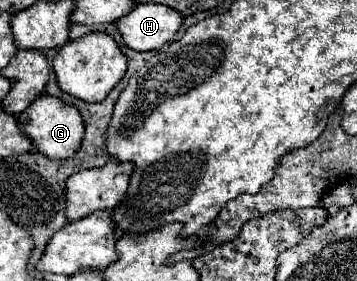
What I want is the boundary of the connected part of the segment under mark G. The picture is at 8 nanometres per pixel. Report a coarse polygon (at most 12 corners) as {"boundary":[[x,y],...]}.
{"boundary":[[39,95],[17,115],[47,157],[69,159],[85,135],[77,107]]}

